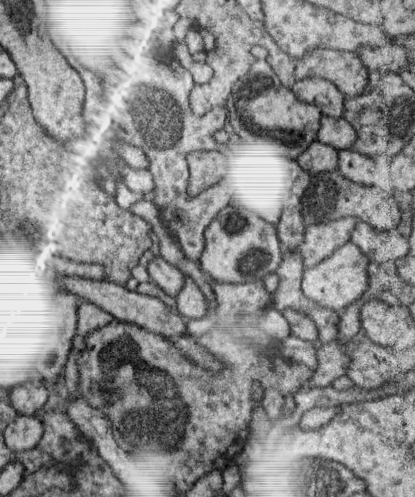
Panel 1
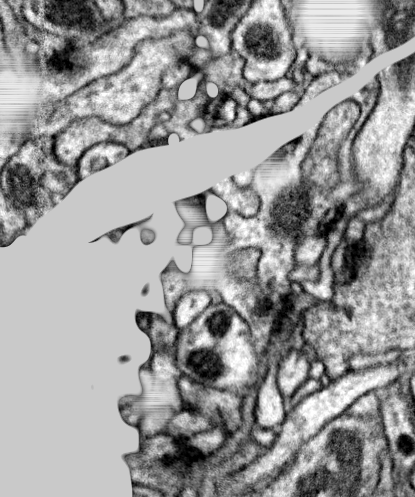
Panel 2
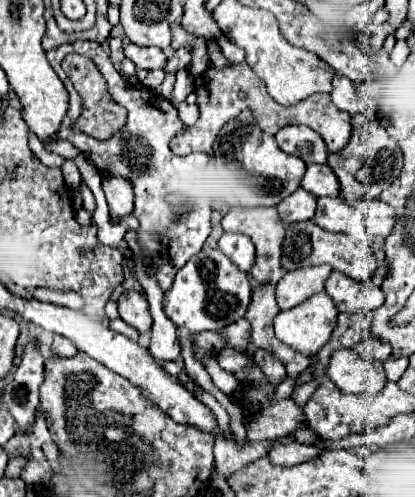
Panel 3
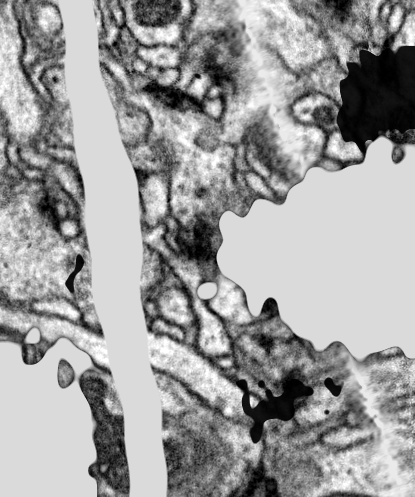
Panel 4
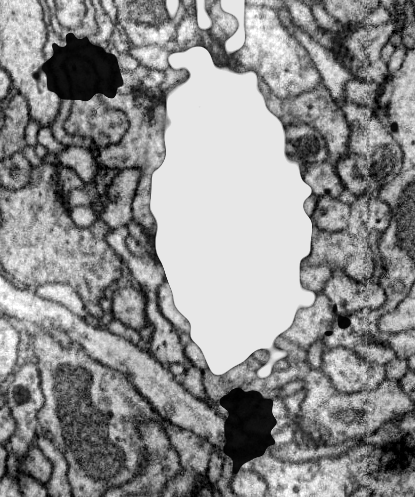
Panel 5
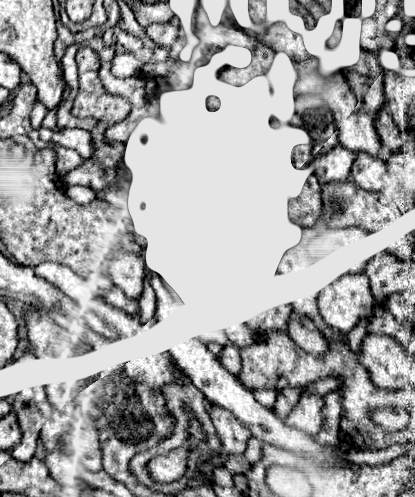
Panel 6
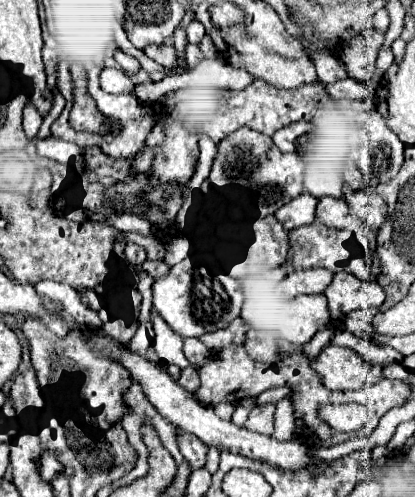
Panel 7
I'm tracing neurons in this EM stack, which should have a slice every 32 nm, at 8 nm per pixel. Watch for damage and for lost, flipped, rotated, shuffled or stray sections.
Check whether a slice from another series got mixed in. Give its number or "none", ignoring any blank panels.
none

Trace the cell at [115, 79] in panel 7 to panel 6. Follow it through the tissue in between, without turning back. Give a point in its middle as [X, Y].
[123, 65]

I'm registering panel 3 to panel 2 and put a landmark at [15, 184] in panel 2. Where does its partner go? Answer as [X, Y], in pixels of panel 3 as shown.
[389, 166]

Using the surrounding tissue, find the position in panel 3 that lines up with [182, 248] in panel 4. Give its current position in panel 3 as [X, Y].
[142, 251]

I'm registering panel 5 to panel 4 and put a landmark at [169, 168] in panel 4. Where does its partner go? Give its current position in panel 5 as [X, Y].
[138, 170]

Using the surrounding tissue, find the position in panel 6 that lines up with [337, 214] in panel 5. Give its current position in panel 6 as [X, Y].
[374, 174]

